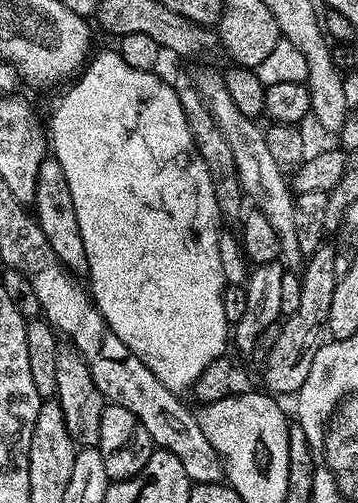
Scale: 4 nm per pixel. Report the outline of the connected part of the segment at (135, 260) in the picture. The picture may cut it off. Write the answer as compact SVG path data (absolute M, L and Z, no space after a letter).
M115 48L103 50L94 58L95 55L78 75L79 82L72 81L72 86L64 92L63 99L51 118L49 146L53 157L61 164L61 168L65 168L65 180L69 180L73 209L77 211L77 228L81 228L81 240L85 240L85 256L89 256L87 274L89 279L91 278L91 301L107 321L107 327L142 360L145 368L149 368L149 372L153 372L153 376L157 376L157 380L161 380L165 388L169 388L174 394L182 395L183 390L190 391L194 387L197 376L201 376L201 372L205 372L205 368L209 368L215 358L224 357L226 350L223 349L227 344L229 346L229 323L225 318L225 309L222 308L225 283L221 272L219 247L221 217L217 196L214 195L216 179L213 172L206 167L205 160L199 157L189 124L186 123L185 112L182 111L177 92L170 81L162 82L157 76L158 73L150 70L129 68L129 64L125 64L125 60Z

